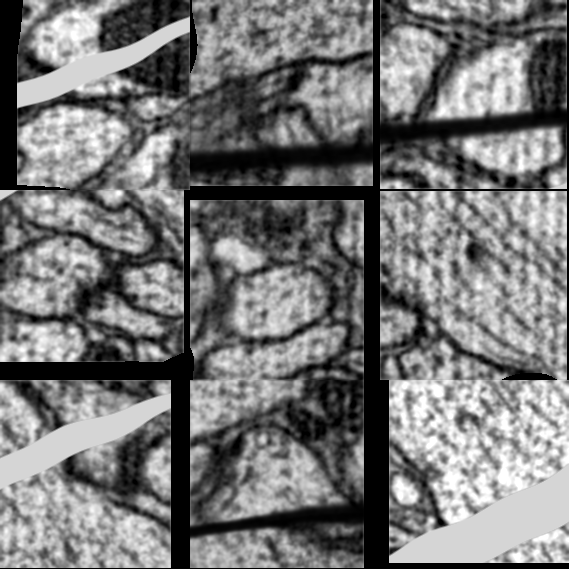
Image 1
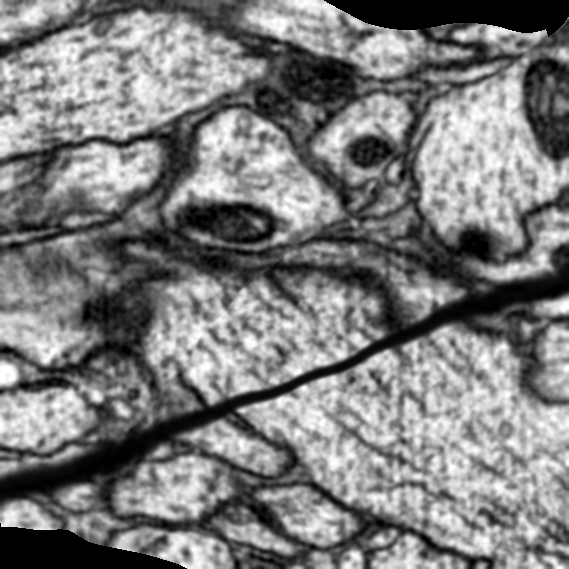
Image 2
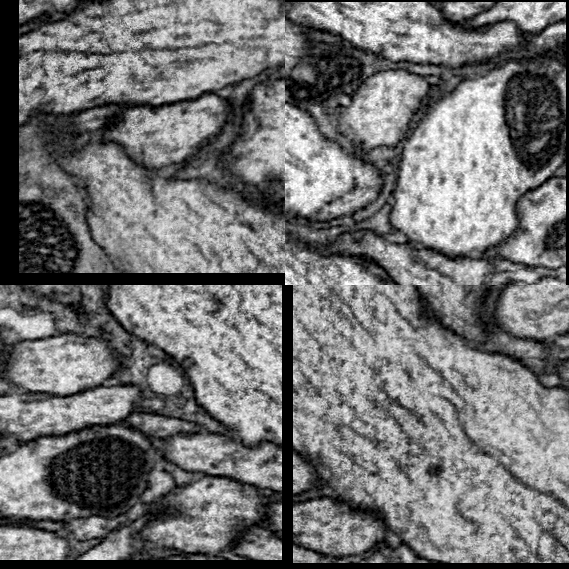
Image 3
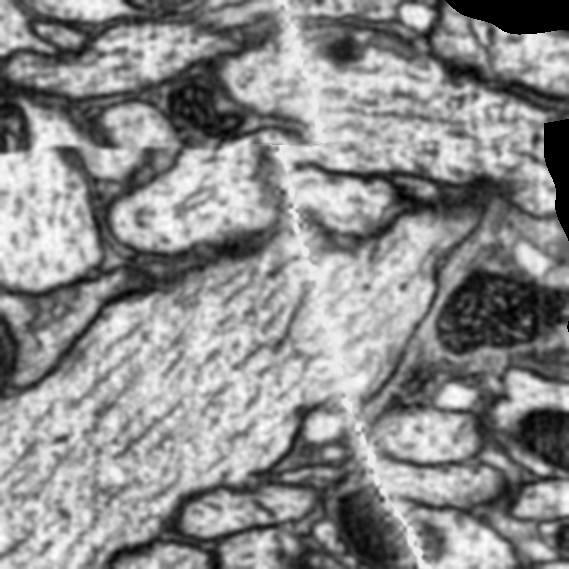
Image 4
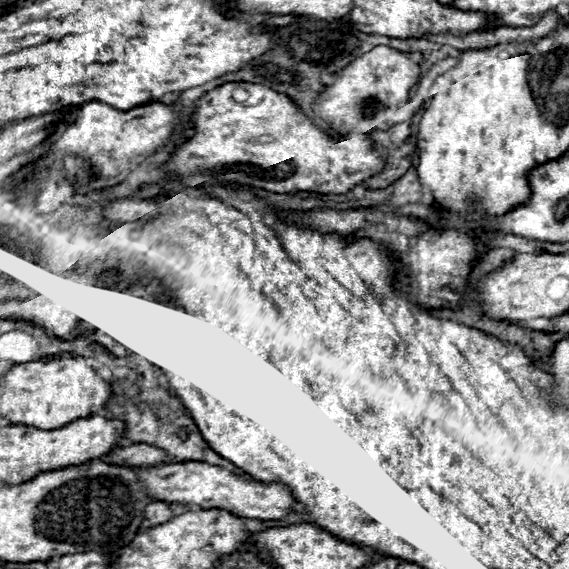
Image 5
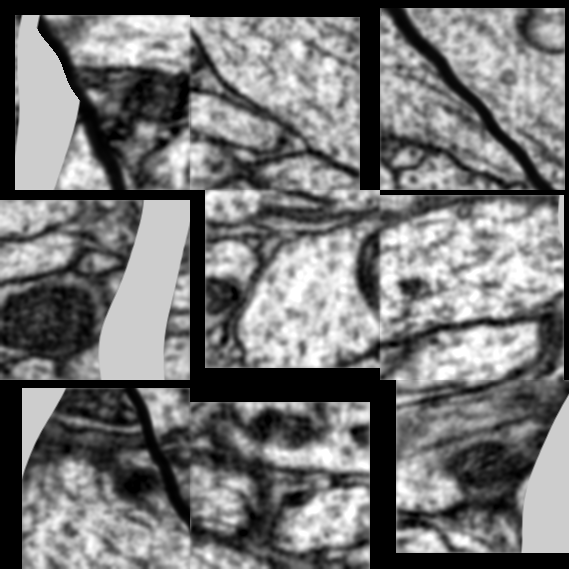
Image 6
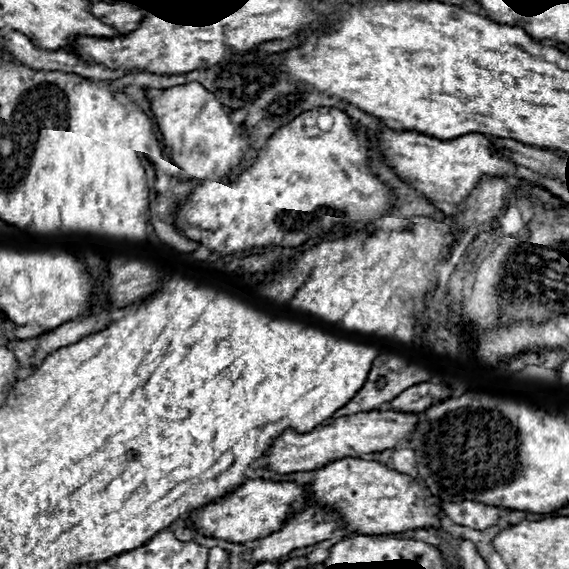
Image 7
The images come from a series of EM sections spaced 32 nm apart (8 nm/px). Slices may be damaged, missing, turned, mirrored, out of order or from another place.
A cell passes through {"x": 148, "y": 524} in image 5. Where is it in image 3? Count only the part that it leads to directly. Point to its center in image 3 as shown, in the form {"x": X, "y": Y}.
{"x": 161, "y": 482}

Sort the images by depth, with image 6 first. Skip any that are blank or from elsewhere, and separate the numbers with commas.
6, 2, 5, 7, 1, 3, 4

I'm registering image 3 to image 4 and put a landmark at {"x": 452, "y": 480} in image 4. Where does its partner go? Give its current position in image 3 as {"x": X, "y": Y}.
{"x": 44, "y": 409}

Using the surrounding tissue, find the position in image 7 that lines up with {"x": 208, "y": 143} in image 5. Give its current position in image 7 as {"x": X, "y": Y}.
{"x": 360, "y": 179}

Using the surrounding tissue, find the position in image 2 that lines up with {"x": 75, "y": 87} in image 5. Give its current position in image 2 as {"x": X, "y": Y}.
{"x": 73, "y": 127}

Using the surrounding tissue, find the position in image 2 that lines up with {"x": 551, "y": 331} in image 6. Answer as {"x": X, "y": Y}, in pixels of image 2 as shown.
{"x": 164, "y": 154}

